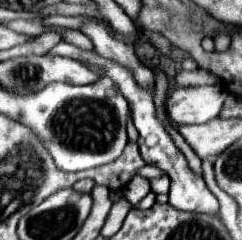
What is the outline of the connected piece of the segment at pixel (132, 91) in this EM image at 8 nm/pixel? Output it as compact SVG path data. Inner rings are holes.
M65 41L57 43L49 53L51 53L51 55L59 55L59 57L71 57L71 59L75 59L75 61L81 61L81 63L87 63L87 65L91 65L91 67L97 67L97 69L101 69L101 71L105 73L105 77L109 77L109 79L117 85L117 89L119 89L119 91L123 93L123 97L129 101L129 107L131 107L131 113L133 113L133 123L135 123L135 127L137 127L137 131L139 131L139 141L137 141L137 145L139 145L141 157L145 159L147 165L159 167L159 169L165 171L165 173L169 175L169 179L171 179L169 203L171 203L173 207L177 207L177 209L181 209L181 211L211 213L211 215L219 217L219 203L217 203L215 195L207 189L203 177L197 175L197 173L189 167L185 155L175 147L171 135L167 133L167 129L163 127L161 119L157 117L157 109L155 109L155 85L141 87L141 85L137 83L137 79L135 79L135 73L133 73L129 67L125 67L125 65L121 65L121 63L115 63L115 61L111 61L111 59L99 55L97 51L85 51L85 49L81 49L81 47L75 47L75 45L71 45L71 43L65 43Z

